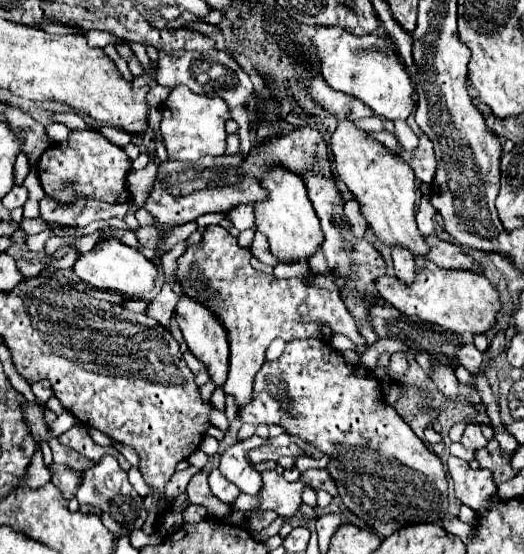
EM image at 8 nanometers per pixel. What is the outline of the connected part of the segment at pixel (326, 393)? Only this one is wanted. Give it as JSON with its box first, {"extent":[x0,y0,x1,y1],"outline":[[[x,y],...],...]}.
{"extent":[237,341,449,537],"outline":[[[291,341],[291,349],[287,349],[277,361],[265,361],[255,375],[253,397],[243,405],[243,409],[237,409],[237,419],[249,425],[281,425],[287,433],[299,435],[319,451],[331,455],[327,469],[339,487],[345,507],[361,517],[381,537],[413,523],[435,523],[435,515],[445,517],[449,513],[447,471],[441,459],[427,449],[395,409],[383,401],[381,385],[373,371],[345,363],[343,357],[325,341]]]}

